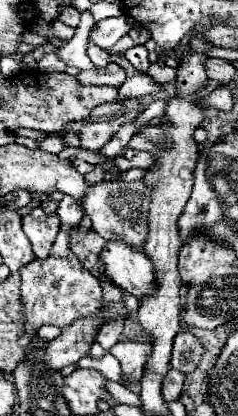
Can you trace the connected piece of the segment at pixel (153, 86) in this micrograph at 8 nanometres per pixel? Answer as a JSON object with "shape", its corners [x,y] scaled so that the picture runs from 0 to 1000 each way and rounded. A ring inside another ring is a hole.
{"shape":[[[538,144],[521,154],[521,168],[538,173],[538,188],[496,212],[487,245],[521,245],[521,240],[546,240],[546,236],[597,236],[597,231],[622,231],[622,226],[664,226],[681,216],[681,207],[655,202],[647,192],[630,192],[630,183],[571,173],[563,159]]]}

